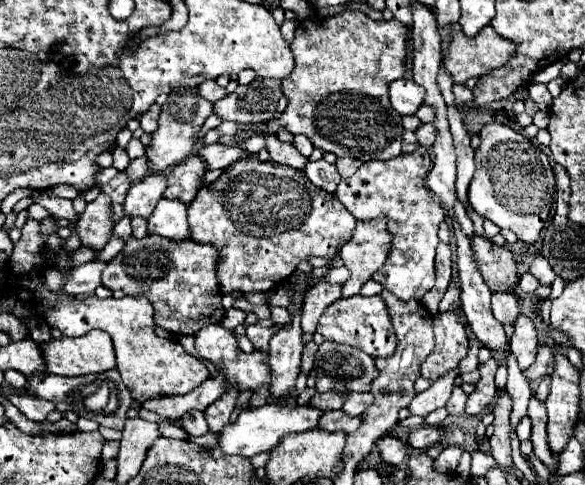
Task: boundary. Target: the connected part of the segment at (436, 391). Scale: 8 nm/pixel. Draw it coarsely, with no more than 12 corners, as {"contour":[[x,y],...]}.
{"contour":[[457,368],[437,378],[429,390],[409,404],[411,414],[427,416],[445,406],[451,396]]}

